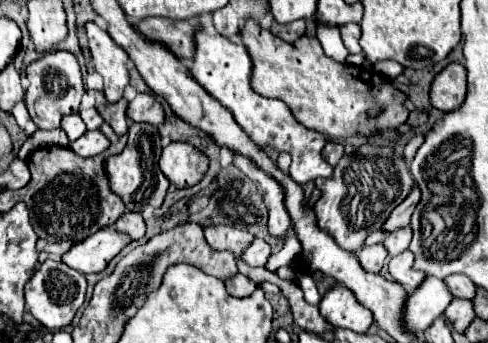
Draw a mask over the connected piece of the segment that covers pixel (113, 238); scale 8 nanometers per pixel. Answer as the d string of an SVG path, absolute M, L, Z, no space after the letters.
M100 228L94 236L88 236L82 242L76 242L64 256L62 262L70 268L90 274L90 272L102 272L108 262L120 254L130 244L130 236L126 232L110 228Z

